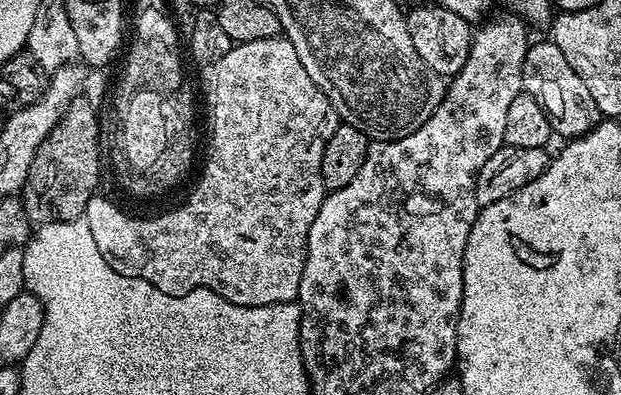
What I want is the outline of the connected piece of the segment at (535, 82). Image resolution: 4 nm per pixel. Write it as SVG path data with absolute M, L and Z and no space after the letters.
M553 41L546 43L531 42L526 49L522 62L522 85L525 94L534 95L546 111L551 132L555 136L563 135L563 140L579 139L587 135L592 128L598 126L600 116L596 109L596 101L592 101L592 93L588 93L584 81L576 74L576 69L568 65L564 53Z

